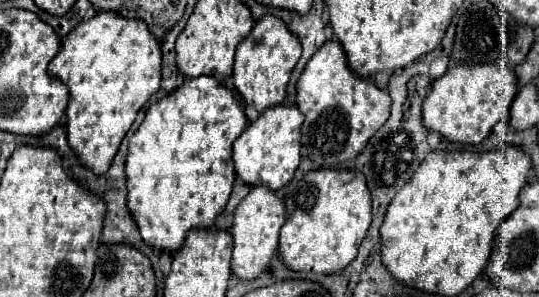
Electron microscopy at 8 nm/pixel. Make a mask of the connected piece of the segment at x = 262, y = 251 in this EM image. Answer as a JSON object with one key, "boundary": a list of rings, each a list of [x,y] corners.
{"boundary":[[[251,189],[249,195],[235,209],[235,219],[231,227],[233,235],[233,259],[231,271],[239,279],[255,279],[263,269],[267,269],[269,261],[279,249],[279,231],[285,223],[285,201],[279,193],[271,193],[271,189]]]}

